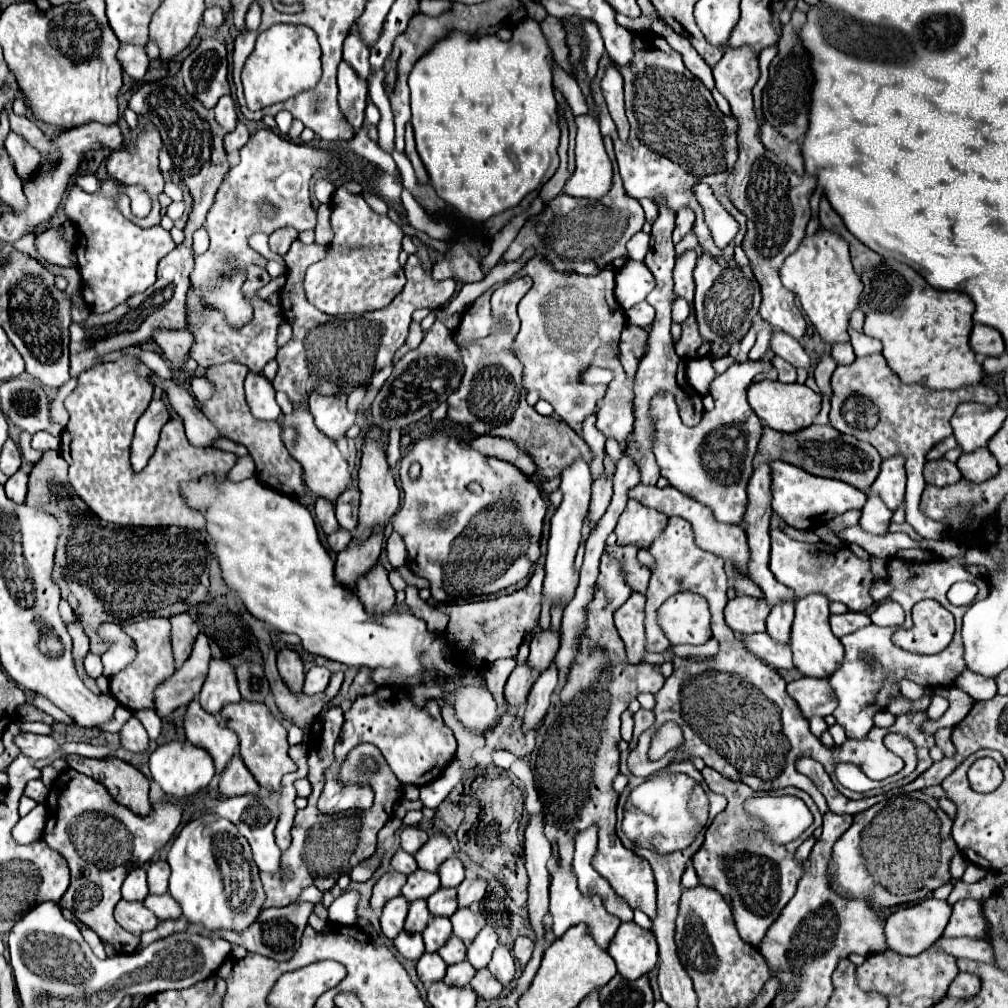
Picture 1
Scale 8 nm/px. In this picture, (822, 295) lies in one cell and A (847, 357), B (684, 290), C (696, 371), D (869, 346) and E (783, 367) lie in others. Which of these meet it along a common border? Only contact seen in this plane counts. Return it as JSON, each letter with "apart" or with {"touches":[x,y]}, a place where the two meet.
{"A":{"touches":[840,342]},"B":"apart","C":"apart","D":{"touches":[848,334]},"E":"apart"}

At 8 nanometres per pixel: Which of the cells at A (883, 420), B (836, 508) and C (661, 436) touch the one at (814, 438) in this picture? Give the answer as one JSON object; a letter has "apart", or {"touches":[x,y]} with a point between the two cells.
{"A":{"touches":[857,439]},"B":{"touches":[818,475]},"C":{"touches":[756,447]}}

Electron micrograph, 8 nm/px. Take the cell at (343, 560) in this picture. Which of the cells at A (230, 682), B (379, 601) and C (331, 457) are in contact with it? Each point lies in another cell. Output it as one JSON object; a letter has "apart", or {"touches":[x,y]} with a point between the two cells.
{"A":"apart","B":{"touches":[363,575]},"C":"apart"}

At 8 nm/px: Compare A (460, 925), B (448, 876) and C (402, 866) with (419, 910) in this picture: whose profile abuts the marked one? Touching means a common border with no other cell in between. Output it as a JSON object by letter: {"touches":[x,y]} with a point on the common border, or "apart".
{"A":"apart","B":"apart","C":"apart"}

